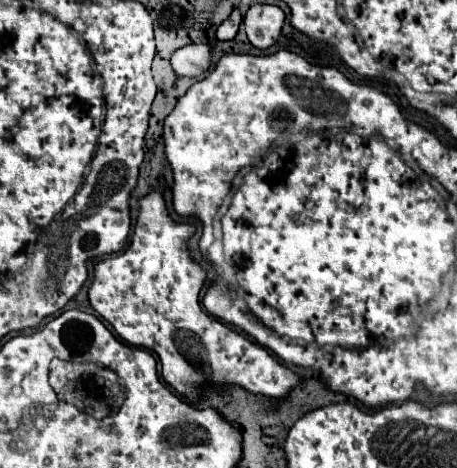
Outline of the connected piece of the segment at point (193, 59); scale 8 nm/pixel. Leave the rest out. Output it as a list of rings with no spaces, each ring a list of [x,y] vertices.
[[[184,45],[176,49],[170,57],[170,65],[176,75],[188,75],[188,77],[198,77],[208,69],[210,63],[210,47],[208,45]]]

